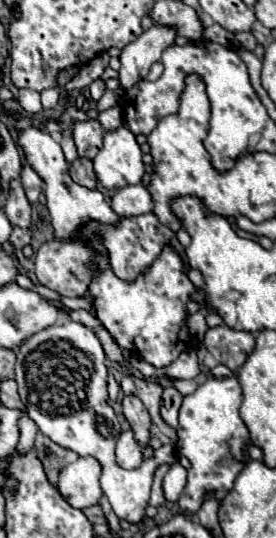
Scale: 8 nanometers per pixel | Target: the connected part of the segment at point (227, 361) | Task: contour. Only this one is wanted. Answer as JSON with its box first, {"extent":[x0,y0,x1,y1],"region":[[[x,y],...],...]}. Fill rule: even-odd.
{"extent":[204,324,254,370],"region":[[[222,324],[206,332],[204,346],[220,364],[224,364],[230,370],[236,370],[244,364],[246,356],[254,350],[254,336],[250,332],[238,332],[226,328]]]}

